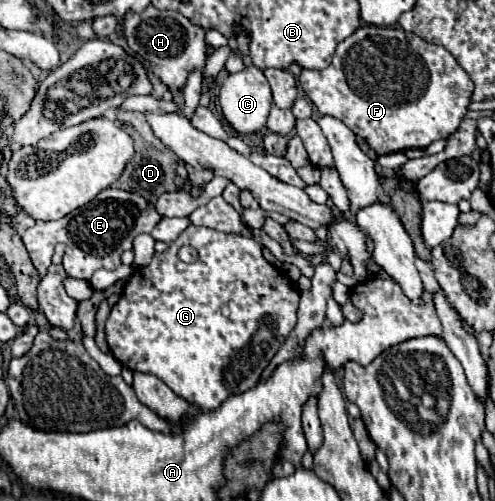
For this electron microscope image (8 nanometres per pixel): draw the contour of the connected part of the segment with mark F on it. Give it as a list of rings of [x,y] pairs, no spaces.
[[[399,26],[357,28],[337,46],[333,62],[325,70],[303,68],[299,82],[321,114],[341,120],[357,136],[365,138],[379,156],[407,148],[427,148],[431,142],[453,134],[467,114],[467,106],[471,102],[469,96],[474,88],[471,78],[445,48],[429,44],[415,34],[405,34]]]

